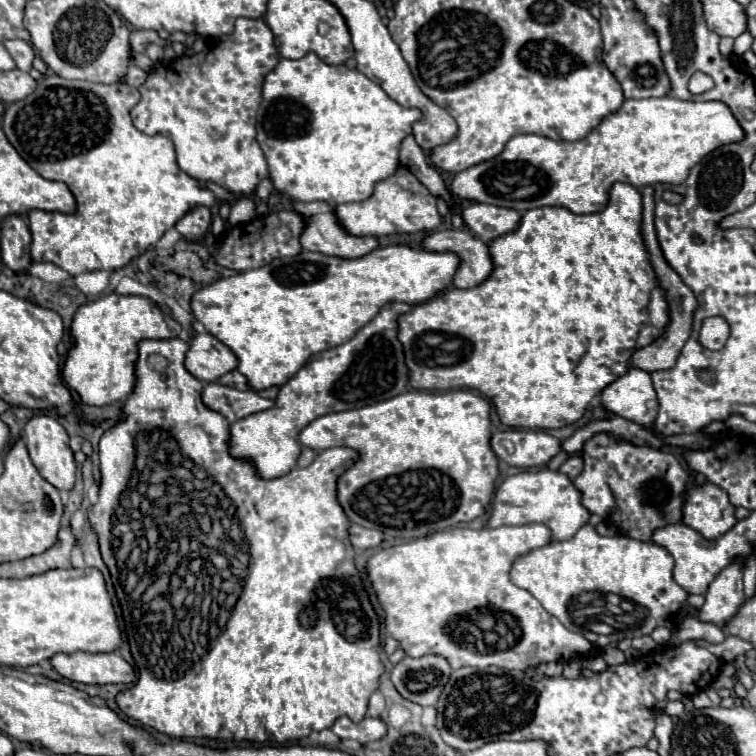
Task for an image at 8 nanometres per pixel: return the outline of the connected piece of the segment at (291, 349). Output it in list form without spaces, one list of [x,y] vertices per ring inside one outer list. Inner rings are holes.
[[[406,245],[378,247],[358,259],[340,259],[302,251],[296,257],[276,259],[260,269],[218,279],[196,291],[190,307],[206,331],[236,355],[238,371],[248,379],[248,387],[262,391],[284,385],[308,361],[310,355],[346,343],[360,327],[374,319],[382,305],[390,301],[418,305],[438,295],[442,289],[446,289],[446,285],[450,285],[456,269],[458,257],[454,253],[428,253]]]

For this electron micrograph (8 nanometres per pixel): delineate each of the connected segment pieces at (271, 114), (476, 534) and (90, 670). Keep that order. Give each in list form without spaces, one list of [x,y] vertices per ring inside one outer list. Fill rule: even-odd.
[[[308,53],[302,59],[282,57],[266,75],[256,141],[266,155],[274,189],[284,199],[340,205],[368,199],[374,185],[398,169],[400,143],[418,119],[418,109],[398,105],[360,71],[328,65]]]
[[[520,525],[520,527],[482,527],[480,531],[468,527],[452,527],[436,531],[426,537],[412,539],[388,549],[376,551],[368,563],[368,581],[384,609],[386,633],[398,641],[398,647],[408,657],[422,657],[428,653],[442,655],[452,669],[470,667],[504,667],[504,669],[536,669],[550,661],[572,661],[586,657],[594,651],[592,643],[568,631],[556,617],[552,617],[528,591],[512,585],[510,567],[516,557],[548,545],[550,529],[546,525]]]
[[[56,653],[50,659],[52,667],[66,679],[76,683],[106,685],[132,683],[136,679],[134,667],[126,663],[120,653]]]

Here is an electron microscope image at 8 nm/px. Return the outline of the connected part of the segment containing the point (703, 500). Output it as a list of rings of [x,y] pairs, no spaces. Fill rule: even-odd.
[[[710,481],[702,485],[690,485],[686,491],[682,521],[698,531],[704,539],[712,541],[730,531],[736,525],[734,505],[730,507],[728,493]]]

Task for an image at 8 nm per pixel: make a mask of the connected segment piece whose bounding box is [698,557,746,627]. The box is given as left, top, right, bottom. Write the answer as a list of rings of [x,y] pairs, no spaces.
[[[736,557],[728,567],[724,567],[716,579],[710,583],[706,593],[706,603],[698,611],[700,621],[716,623],[724,627],[724,623],[738,611],[744,603],[744,585],[742,585],[742,571],[744,559]]]

